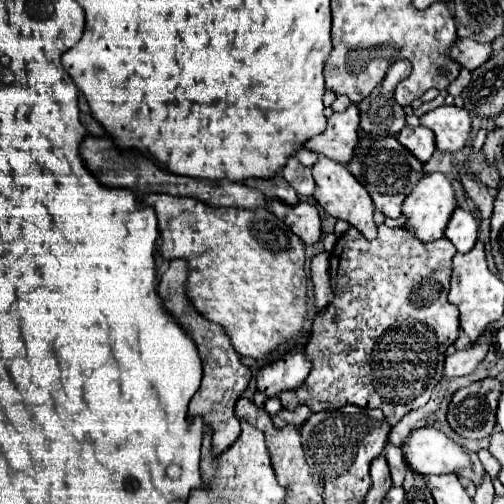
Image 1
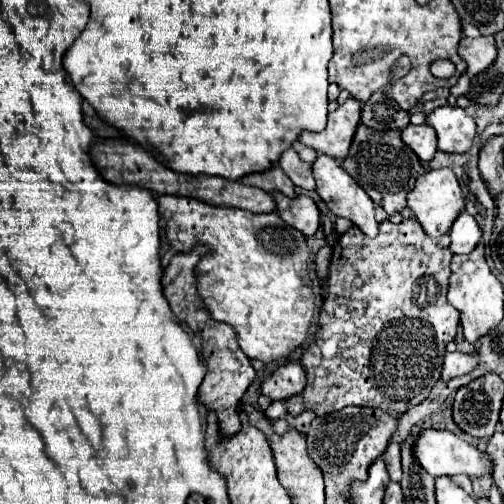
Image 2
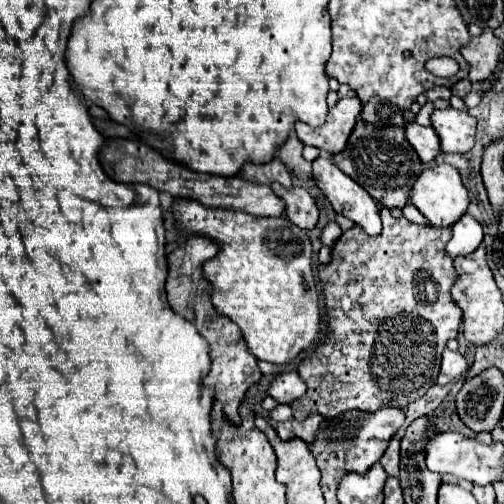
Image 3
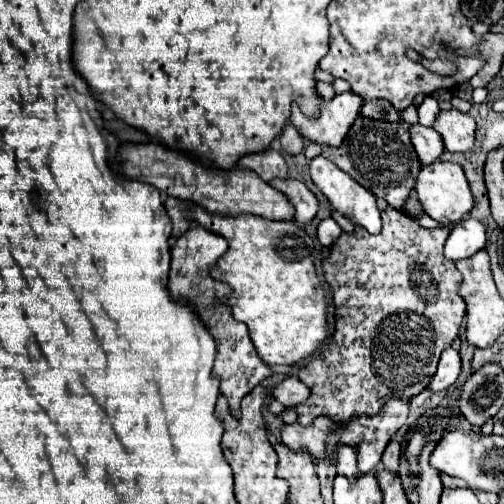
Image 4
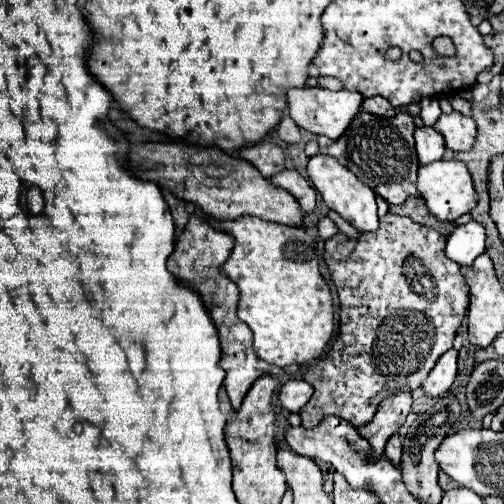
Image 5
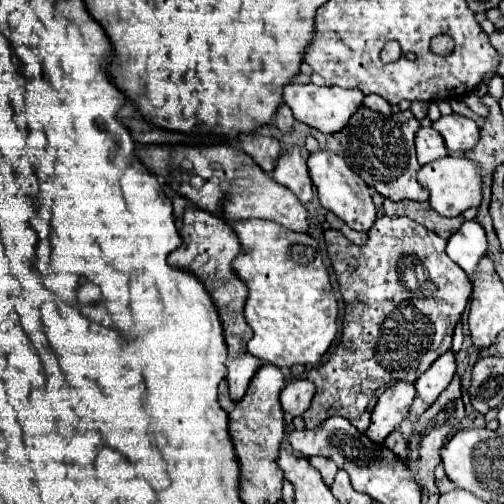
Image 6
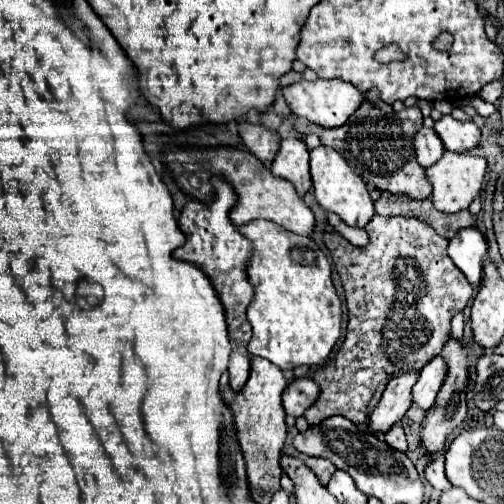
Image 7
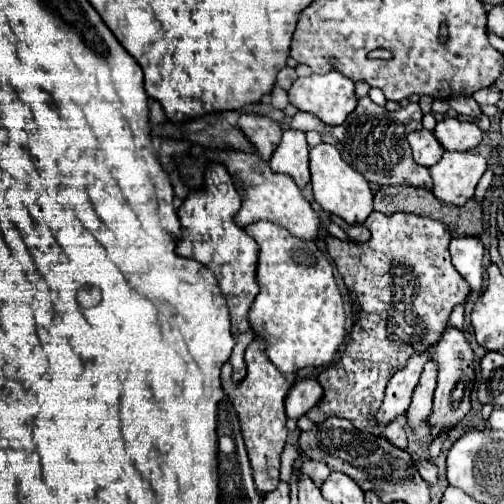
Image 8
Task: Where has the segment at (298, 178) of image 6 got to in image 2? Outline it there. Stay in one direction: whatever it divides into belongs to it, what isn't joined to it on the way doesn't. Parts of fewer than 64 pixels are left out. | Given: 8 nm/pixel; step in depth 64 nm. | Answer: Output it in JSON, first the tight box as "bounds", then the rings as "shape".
{"bounds":[272,192,320,236],"shape":[[[274,192],[272,198],[276,202],[278,216],[286,224],[296,228],[304,236],[314,236],[316,234],[316,230],[320,226],[320,212],[318,212],[318,206],[314,204],[314,200],[310,196],[288,198],[280,192]]]}

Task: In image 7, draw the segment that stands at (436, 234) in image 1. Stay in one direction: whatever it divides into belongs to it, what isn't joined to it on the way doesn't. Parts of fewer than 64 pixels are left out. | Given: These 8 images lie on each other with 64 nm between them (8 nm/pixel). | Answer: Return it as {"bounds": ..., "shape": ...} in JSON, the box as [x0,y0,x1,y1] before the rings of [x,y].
{"bounds":[426,152,486,214],"shape":[[[444,152],[444,156],[426,168],[426,176],[432,182],[432,204],[436,210],[446,214],[456,214],[460,210],[466,210],[474,198],[480,196],[486,176],[486,160],[472,154],[456,154],[456,152]]]}

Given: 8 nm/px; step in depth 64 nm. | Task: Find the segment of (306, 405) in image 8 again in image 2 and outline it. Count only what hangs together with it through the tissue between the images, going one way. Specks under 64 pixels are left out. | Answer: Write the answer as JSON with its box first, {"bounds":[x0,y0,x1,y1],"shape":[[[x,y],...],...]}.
{"bounds":[260,360,306,400],"shape":[[[294,360],[274,368],[274,372],[270,372],[262,380],[260,388],[262,388],[262,394],[268,396],[270,400],[286,400],[294,394],[300,394],[304,386],[306,386],[304,366],[300,364],[300,360]]]}

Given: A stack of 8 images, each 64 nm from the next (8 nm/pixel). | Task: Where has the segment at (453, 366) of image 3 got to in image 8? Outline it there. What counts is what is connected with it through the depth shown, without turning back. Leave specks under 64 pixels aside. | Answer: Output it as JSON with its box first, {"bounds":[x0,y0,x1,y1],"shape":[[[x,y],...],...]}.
{"bounds":[406,360,437,428],"shape":[[[428,360],[424,372],[420,376],[418,386],[412,394],[412,404],[406,412],[410,428],[418,428],[418,424],[426,424],[428,416],[432,414],[432,392],[437,384],[437,365],[434,360]]]}

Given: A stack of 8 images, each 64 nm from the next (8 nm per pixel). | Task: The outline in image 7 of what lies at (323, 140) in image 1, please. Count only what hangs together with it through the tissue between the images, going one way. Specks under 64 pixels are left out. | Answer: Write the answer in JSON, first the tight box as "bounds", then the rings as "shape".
{"bounds":[282,78,366,128],"shape":[[[322,78],[316,80],[316,82],[302,80],[298,84],[290,84],[288,88],[282,88],[282,94],[284,94],[288,106],[292,108],[292,112],[296,116],[302,116],[302,118],[306,118],[312,124],[318,124],[322,128],[344,126],[346,120],[358,110],[358,106],[366,98],[360,90],[356,90],[356,86],[352,86],[348,82],[342,82],[342,80],[322,80]]]}

